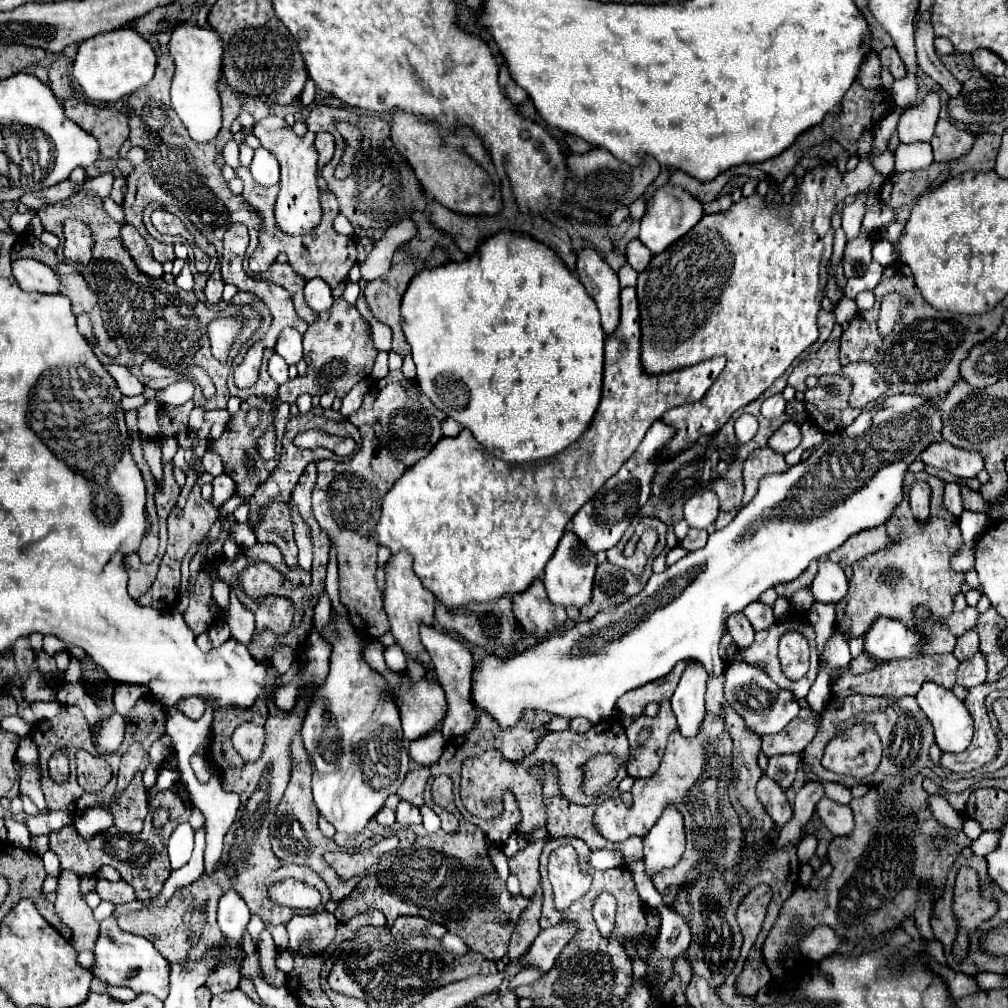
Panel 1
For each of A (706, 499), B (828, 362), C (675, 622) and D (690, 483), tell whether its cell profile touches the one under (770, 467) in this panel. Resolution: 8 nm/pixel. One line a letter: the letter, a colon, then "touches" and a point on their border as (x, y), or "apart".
A: apart
B: apart
C: touches (759, 483)
D: touches (743, 469)

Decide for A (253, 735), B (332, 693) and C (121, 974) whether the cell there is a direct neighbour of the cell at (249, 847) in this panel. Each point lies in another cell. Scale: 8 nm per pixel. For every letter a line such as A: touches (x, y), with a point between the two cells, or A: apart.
A: touches (262, 747)
B: touches (301, 725)
C: touches (142, 937)

